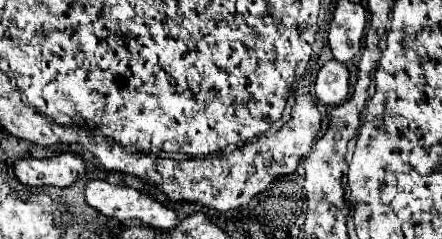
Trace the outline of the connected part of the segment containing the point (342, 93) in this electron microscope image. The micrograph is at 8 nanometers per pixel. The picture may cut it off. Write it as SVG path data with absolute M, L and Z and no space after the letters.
M330 60L318 72L314 86L316 98L328 106L342 104L348 98L348 84L350 84L348 68L338 60Z

